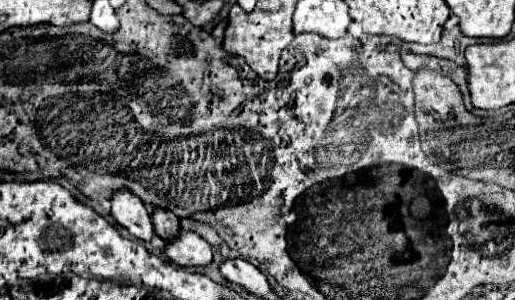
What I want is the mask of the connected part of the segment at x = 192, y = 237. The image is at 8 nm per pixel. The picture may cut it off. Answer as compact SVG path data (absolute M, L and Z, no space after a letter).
M179 231L171 243L163 245L163 251L177 265L207 265L213 259L211 245L195 231Z

